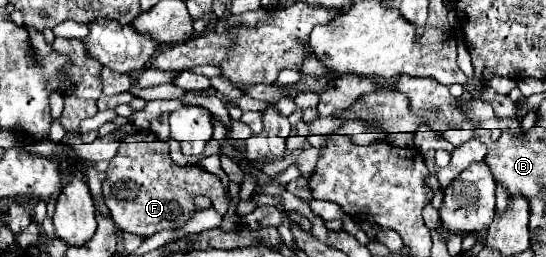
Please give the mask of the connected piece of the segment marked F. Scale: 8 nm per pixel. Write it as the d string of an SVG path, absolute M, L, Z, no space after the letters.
M134 133L122 141L118 155L110 161L110 167L106 171L102 195L120 231L138 237L152 237L158 231L184 225L196 213L194 197L198 195L210 197L212 207L220 215L226 215L230 203L216 175L198 165L176 165L168 155L168 143L158 141L146 133Z

